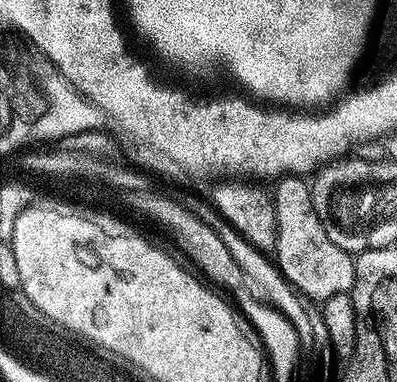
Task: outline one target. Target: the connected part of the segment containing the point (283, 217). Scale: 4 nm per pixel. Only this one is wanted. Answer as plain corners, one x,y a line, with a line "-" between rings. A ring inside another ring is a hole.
285,174
276,181
277,189
272,189
273,209
277,223
277,243
275,245
275,263
282,275
304,299
323,302
327,298
335,298
335,294
352,293
355,282
355,260
350,253
339,250
331,238
327,238
327,230
323,230
323,222
319,222
319,214
315,214
313,193
310,185
305,184
300,175

